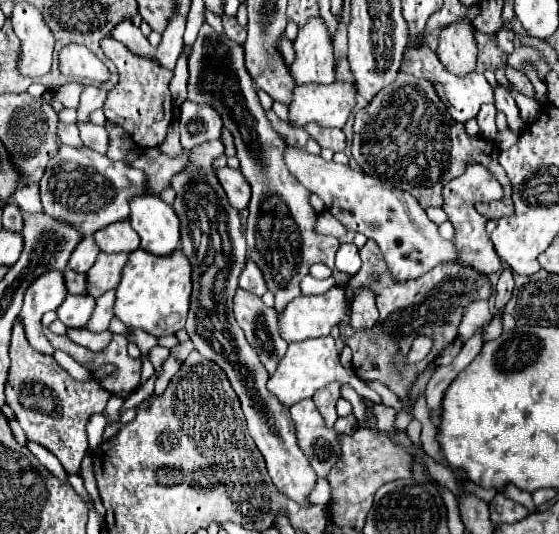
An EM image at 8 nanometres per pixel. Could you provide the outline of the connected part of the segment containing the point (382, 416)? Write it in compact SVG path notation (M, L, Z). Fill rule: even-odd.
M375 404L373 406L373 412L375 412L375 416L377 416L377 428L379 430L383 430L383 432L391 432L393 428L389 428L389 426L393 426L393 422L395 422L395 410L393 408L389 408L389 406L385 406L385 404Z

